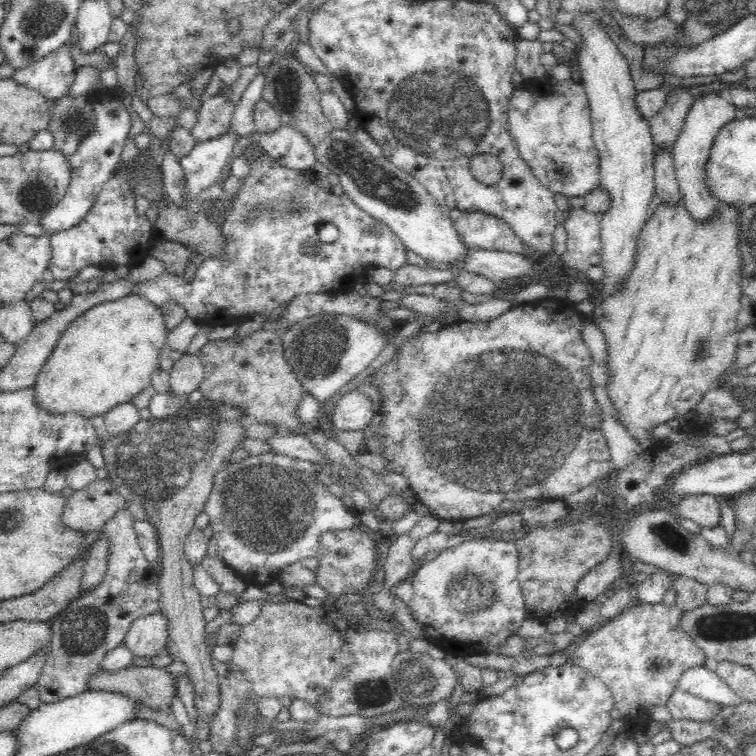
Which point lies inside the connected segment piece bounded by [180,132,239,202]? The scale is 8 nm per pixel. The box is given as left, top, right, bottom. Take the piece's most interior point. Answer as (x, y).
(202, 166)

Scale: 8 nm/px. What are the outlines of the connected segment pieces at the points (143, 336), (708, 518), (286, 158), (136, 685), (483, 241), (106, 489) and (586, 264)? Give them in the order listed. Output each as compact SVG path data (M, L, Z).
M131 293L118 300L92 306L69 324L46 364L42 366L34 384L36 403L52 415L74 412L90 419L92 416L106 414L117 404L131 402L151 384L151 377L156 366L159 366L158 356L165 346L168 333L160 308L142 296Z
M683 495L673 506L679 518L690 518L700 527L714 528L720 524L719 502L714 495Z
M280 124L274 132L254 132L248 142L260 146L270 158L286 168L309 170L316 162L316 144L310 144L307 136L297 128Z
M130 665L122 670L108 671L100 667L87 682L92 690L114 691L134 697L138 704L160 712L172 712L172 694L176 680L166 669L152 665Z
M470 211L461 212L458 218L453 217L453 223L468 249L525 254L526 246L504 219L484 211Z
M110 479L93 480L67 498L62 523L84 536L101 531L108 519L124 507L125 501Z
M570 208L569 216L563 222L567 232L567 250L559 256L562 264L584 273L588 268L601 264L600 221L601 214Z

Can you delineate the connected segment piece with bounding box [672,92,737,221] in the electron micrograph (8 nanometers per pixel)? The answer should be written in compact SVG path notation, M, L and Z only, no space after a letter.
M706 93L693 100L682 130L672 146L676 181L678 181L684 207L698 221L705 221L716 211L723 211L717 209L720 208L718 199L714 198L706 185L705 168L719 128L735 118L737 106L732 104L726 95L717 95L717 93Z

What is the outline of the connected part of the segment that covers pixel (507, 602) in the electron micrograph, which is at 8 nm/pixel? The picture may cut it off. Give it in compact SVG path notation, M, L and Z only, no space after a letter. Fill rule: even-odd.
M468 540L464 544L442 550L430 561L417 564L409 576L414 596L408 602L412 617L420 624L424 640L439 647L447 654L466 660L470 655L488 653L512 635L517 634L522 621L529 615L525 598L517 579L519 550L517 546L503 540Z

